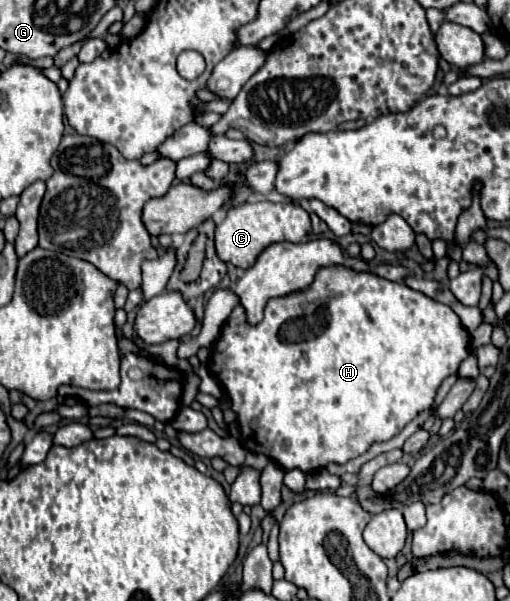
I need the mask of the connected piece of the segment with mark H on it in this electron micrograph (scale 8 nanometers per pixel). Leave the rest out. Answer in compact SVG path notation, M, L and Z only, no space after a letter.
M324 267L318 271L310 289L300 291L300 293L292 293L286 297L270 299L266 309L264 309L264 319L258 325L250 325L246 321L244 309L234 307L234 311L230 313L230 317L226 319L226 323L222 327L220 337L216 339L216 343L212 347L208 371L226 389L230 403L232 403L232 411L236 413L242 443L248 451L268 455L284 471L300 469L302 473L314 473L314 471L324 469L330 463L344 465L350 459L368 451L372 443L382 443L382 441L388 441L394 435L398 435L420 411L430 409L440 383L448 375L458 371L460 363L468 357L468 351L470 351L470 337L464 331L458 315L448 305L436 303L436 301L428 299L426 295L422 295L422 293L418 293L402 283L386 281L386 279L380 279L372 273L354 273L354 271L344 269L344 267Z

